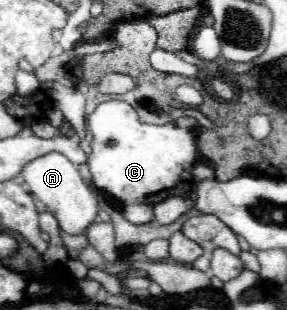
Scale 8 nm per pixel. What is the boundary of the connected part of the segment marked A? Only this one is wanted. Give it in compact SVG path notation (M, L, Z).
M47 153L47 155L37 157L37 159L29 161L29 165L25 165L25 169L21 169L21 177L23 177L25 189L33 197L37 197L47 207L49 213L53 213L53 217L59 221L59 227L65 233L71 233L71 235L85 233L85 229L95 221L97 197L83 183L77 165L73 165L65 155Z

